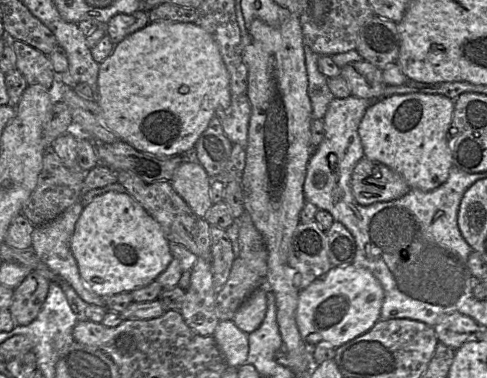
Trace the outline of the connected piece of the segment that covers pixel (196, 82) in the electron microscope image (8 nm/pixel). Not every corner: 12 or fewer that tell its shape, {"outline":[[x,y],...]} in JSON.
{"outline":[[151,22],[100,64],[106,126],[190,156],[230,76],[196,23]]}

